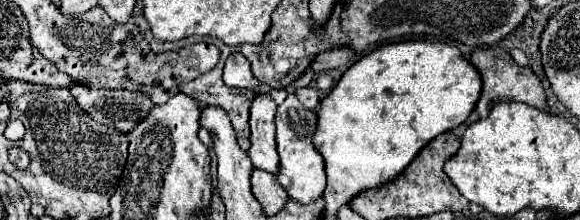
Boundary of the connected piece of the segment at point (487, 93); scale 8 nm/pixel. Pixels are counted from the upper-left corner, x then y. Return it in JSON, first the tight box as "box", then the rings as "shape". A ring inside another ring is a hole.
{"box":[470,47,550,117],"shape":[[[488,47],[488,49],[476,49],[470,57],[472,65],[478,67],[480,75],[482,75],[482,95],[478,99],[478,105],[476,105],[476,113],[480,117],[488,117],[490,109],[494,103],[500,103],[500,101],[520,101],[520,103],[526,103],[526,105],[532,105],[540,111],[550,111],[550,107],[546,105],[546,95],[544,95],[544,89],[542,89],[542,83],[540,79],[534,75],[534,71],[530,67],[520,67],[512,57],[510,53],[502,51],[502,49],[496,49],[496,47]]]}

